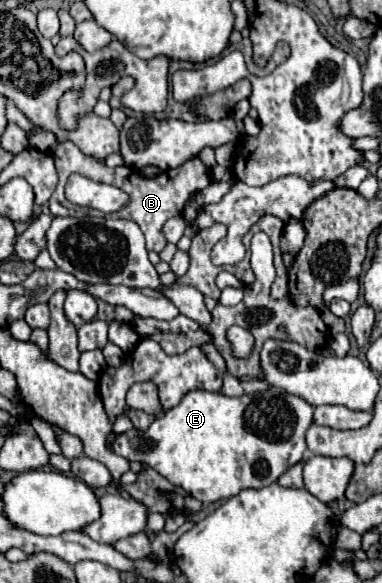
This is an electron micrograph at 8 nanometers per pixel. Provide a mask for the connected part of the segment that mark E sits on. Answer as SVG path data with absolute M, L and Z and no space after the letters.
M270 388L266 392L246 394L238 398L230 398L220 392L192 390L182 398L178 406L158 416L146 432L130 430L130 434L116 436L112 450L126 460L140 460L142 464L152 466L170 484L182 486L202 504L210 504L232 498L242 488L264 488L268 484L274 484L292 464L300 462L306 452L304 436L308 426L312 424L312 414L314 408L306 400L280 388Z

